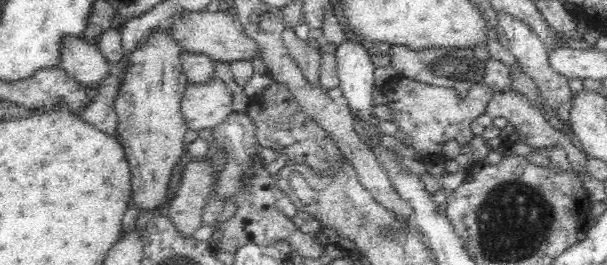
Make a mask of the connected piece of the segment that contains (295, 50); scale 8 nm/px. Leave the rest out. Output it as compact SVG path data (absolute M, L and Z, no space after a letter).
M294 29L283 30L282 40L289 55L305 75L306 83L321 89L319 78L322 54L319 50L310 48L305 40L297 38Z

